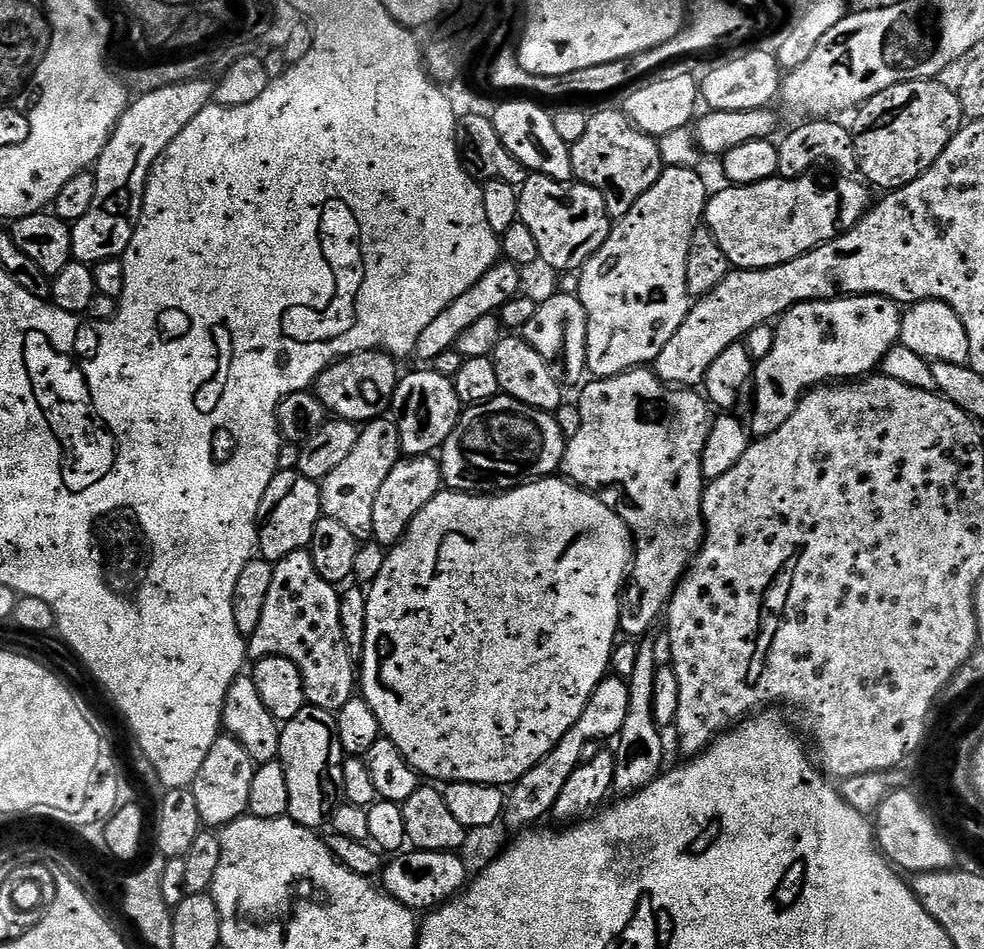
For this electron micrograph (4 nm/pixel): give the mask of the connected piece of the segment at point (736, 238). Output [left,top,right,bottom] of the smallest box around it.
[703,174,869,269]

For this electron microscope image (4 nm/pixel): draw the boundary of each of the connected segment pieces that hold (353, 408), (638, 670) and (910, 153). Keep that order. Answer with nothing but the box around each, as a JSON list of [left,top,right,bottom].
[[315,350,402,426],[612,644,664,797],[850,80,966,190]]

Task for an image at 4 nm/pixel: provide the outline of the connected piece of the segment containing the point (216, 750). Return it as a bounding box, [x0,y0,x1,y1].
[190,734,258,830]

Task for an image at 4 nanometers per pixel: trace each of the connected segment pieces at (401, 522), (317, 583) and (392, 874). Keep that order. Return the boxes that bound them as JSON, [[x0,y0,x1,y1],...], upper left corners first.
[[372,455,442,546],[246,551,358,714],[382,851,470,910]]

